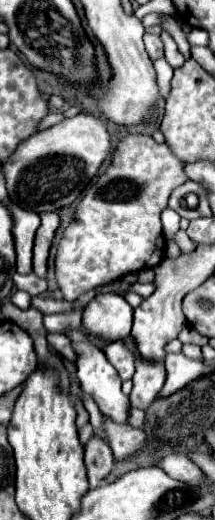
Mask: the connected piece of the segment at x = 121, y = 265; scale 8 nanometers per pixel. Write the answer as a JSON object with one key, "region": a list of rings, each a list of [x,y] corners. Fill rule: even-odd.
{"region":[[[150,135],[124,137],[114,149],[106,173],[86,187],[78,201],[76,217],[58,243],[54,269],[64,299],[72,303],[92,287],[156,267],[166,255],[160,213],[172,193],[168,185],[182,185],[184,181],[184,163],[172,155],[166,143],[158,145]]]}

